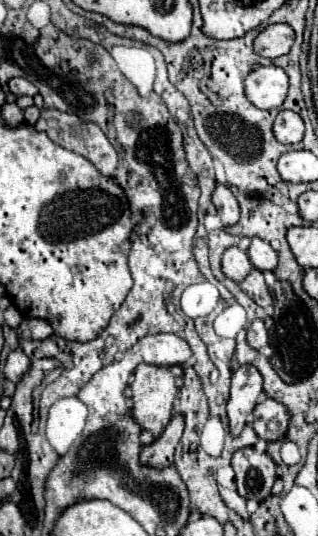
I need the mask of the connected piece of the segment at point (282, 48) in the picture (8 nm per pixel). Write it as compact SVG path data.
M268 25L254 37L254 53L260 57L280 57L290 51L294 31L288 25Z

